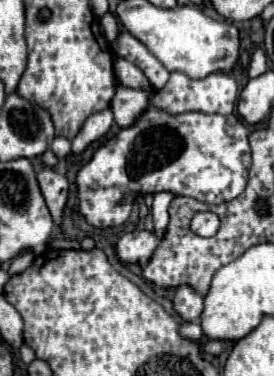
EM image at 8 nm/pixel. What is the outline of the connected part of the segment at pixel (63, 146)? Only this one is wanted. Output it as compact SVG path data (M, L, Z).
M56 137L54 139L54 143L50 145L50 149L52 149L52 153L56 155L56 157L60 157L60 159L64 159L68 153L70 153L70 141L68 139L60 139L60 137Z

